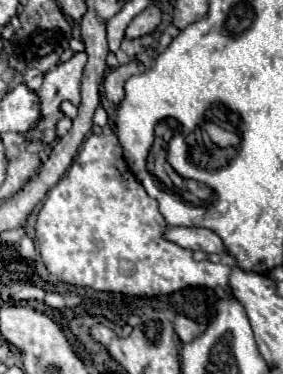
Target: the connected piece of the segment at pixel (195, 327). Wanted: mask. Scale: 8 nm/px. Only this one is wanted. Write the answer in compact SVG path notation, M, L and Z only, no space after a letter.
M177 318L175 330L177 330L177 336L181 342L191 342L193 338L197 338L203 332L203 328L189 318Z

